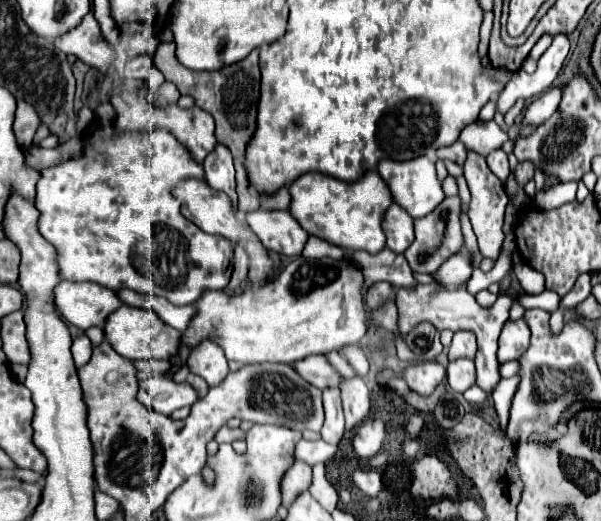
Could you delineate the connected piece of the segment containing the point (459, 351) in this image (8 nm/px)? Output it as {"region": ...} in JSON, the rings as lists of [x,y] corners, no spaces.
{"region":[[[458,331],[454,333],[454,339],[450,343],[448,359],[454,361],[454,357],[470,357],[474,359],[476,353],[476,337],[470,331]]]}

